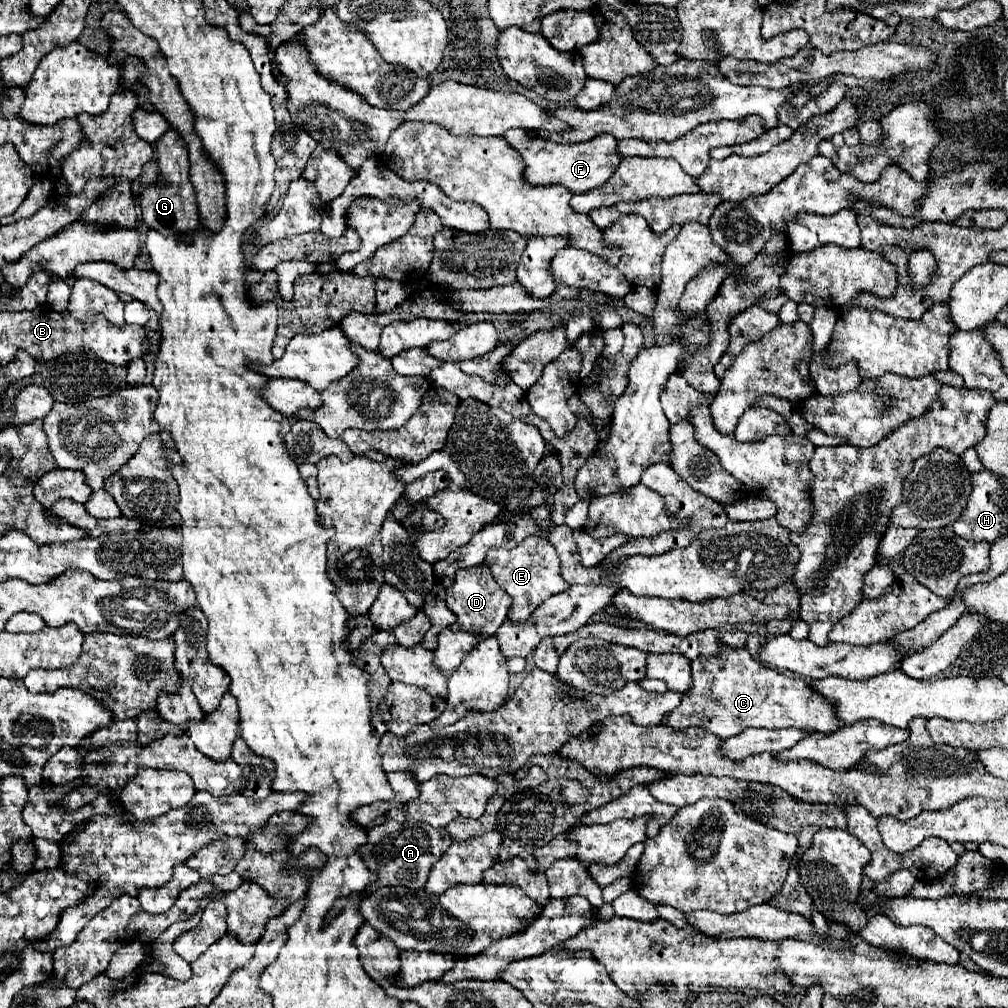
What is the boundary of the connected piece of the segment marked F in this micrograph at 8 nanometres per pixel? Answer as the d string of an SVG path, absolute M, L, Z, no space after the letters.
M514 127L504 133L504 139L508 141L508 145L512 149L516 149L522 155L522 159L526 163L524 179L526 179L526 183L530 183L534 187L564 185L570 193L586 193L586 191L602 187L612 177L612 173L616 171L616 167L620 163L620 157L616 153L618 141L610 133L596 135L594 139L584 141L584 143L564 145L564 143L554 143L550 139L536 137L532 131Z

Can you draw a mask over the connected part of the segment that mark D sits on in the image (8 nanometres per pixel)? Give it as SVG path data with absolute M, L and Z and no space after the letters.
M478 565L478 567L470 567L470 569L460 569L456 573L452 587L446 591L446 603L458 617L456 623L452 623L448 629L474 633L474 635L478 635L480 641L484 641L486 637L492 637L496 633L496 629L502 625L502 621L506 619L506 613L510 607L510 597L498 587L498 583L490 575L488 567Z

